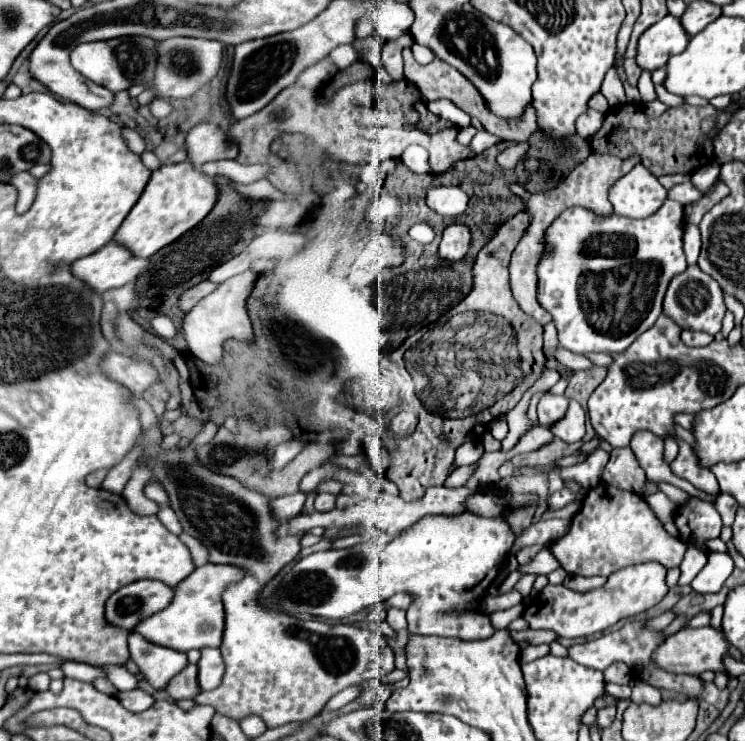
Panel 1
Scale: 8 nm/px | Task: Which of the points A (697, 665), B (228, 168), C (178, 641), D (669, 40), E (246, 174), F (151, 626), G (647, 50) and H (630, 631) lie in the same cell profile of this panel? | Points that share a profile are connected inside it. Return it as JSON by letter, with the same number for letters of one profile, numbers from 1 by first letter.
{"A":1,"B":2,"C":3,"D":4,"E":2,"F":3,"G":4,"H":5}

